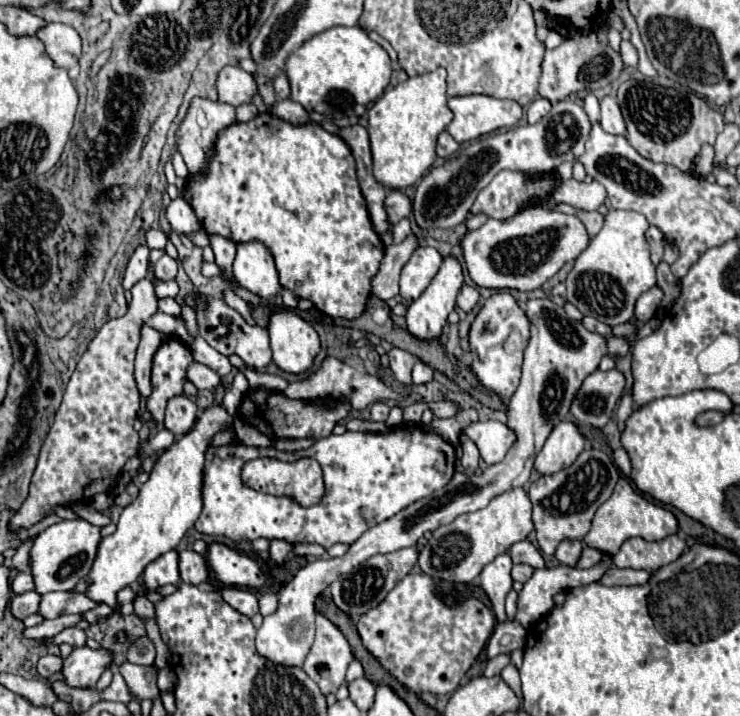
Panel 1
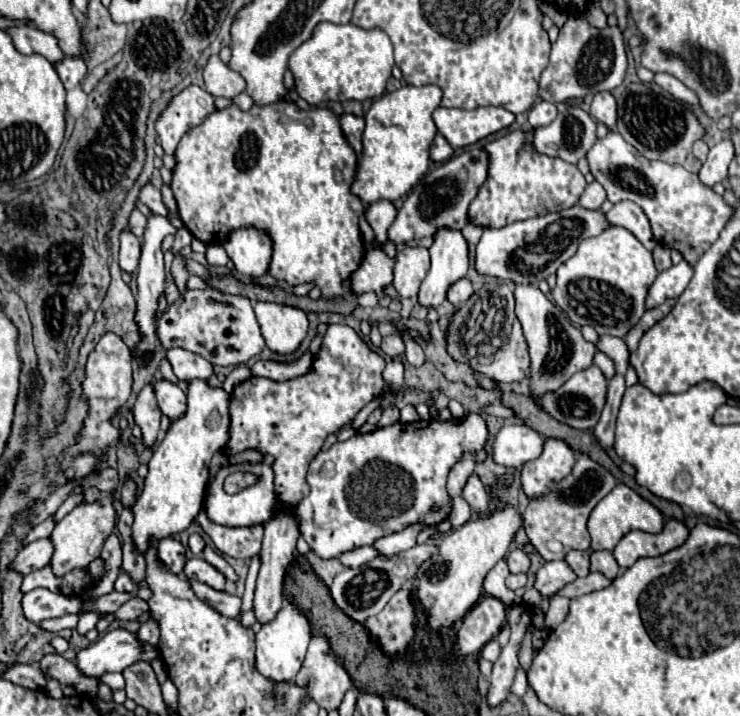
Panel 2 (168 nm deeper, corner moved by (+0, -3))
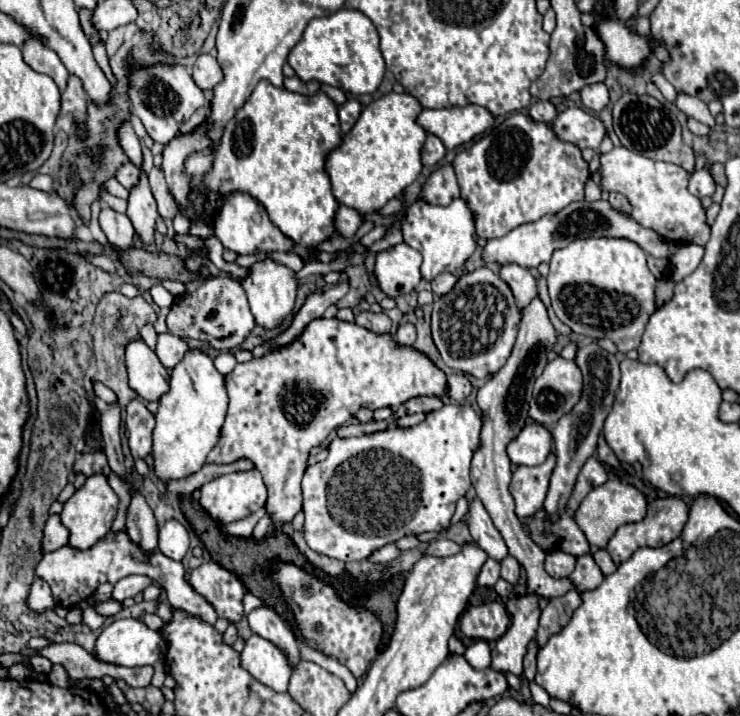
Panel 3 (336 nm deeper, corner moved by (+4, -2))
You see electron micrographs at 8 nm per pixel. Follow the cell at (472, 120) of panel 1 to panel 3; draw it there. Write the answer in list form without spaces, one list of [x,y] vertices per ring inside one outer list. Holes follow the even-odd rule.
[[[480,105],[422,109],[416,123],[442,139],[446,149],[454,149],[484,133],[494,121],[494,115]]]

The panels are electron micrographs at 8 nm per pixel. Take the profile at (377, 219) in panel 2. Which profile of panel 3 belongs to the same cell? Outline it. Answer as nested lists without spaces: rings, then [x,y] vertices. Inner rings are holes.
[[[344,205],[338,207],[338,211],[334,215],[334,229],[342,237],[352,237],[356,233],[356,229],[360,227],[360,223],[362,223],[362,217],[356,211],[352,211],[350,207],[344,207]]]

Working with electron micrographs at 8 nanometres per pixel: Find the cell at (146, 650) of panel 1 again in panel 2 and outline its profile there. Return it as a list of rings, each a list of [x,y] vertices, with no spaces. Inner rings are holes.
[[[154,620],[144,622],[144,624],[140,626],[136,638],[138,638],[138,642],[140,642],[140,648],[142,648],[144,644],[156,648],[156,644],[158,644],[158,624],[156,624]]]

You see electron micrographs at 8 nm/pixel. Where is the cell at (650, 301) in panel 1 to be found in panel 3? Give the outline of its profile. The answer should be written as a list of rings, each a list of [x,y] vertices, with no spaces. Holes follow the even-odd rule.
[[[688,243],[684,247],[678,249],[678,253],[670,259],[670,279],[674,283],[678,283],[680,279],[684,279],[686,275],[690,275],[702,261],[704,257],[704,247],[696,245],[696,243]]]

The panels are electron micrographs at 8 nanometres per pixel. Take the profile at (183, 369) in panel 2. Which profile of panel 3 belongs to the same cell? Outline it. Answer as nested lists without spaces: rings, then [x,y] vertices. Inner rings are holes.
[[[160,333],[158,335],[156,355],[166,369],[172,369],[184,357],[184,351],[188,351],[188,345],[180,337],[176,337],[172,333]]]

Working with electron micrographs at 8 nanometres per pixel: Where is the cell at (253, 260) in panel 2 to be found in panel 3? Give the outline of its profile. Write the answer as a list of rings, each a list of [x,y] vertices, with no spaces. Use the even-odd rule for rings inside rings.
[[[232,191],[226,195],[218,215],[216,215],[216,237],[222,245],[238,255],[252,255],[252,253],[272,253],[272,251],[292,251],[294,241],[286,237],[268,217],[266,209],[248,193]]]

